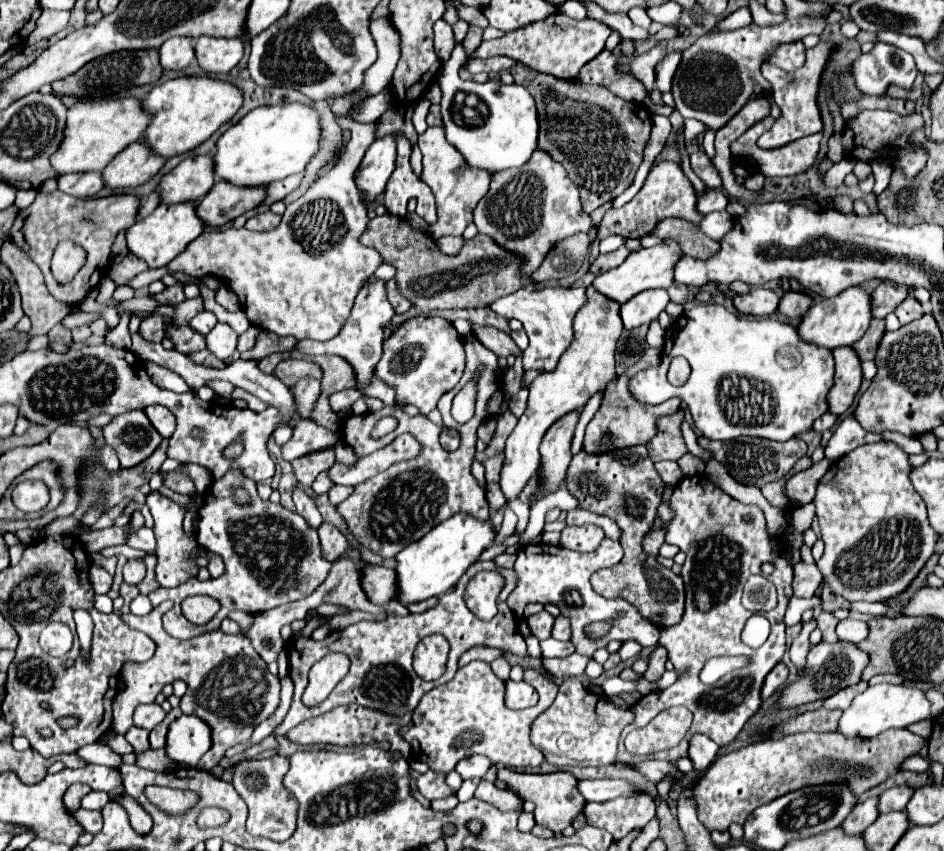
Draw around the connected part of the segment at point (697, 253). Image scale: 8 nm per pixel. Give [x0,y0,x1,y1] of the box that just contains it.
[653,218,719,260]

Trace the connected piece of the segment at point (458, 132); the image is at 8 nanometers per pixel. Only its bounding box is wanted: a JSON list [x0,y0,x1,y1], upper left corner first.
[439,44,537,174]

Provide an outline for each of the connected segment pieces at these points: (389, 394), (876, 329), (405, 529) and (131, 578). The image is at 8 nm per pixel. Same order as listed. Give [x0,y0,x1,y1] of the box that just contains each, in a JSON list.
[[361,376,395,406],[853,320,885,362],[341,336,503,558],[123,560,145,584]]

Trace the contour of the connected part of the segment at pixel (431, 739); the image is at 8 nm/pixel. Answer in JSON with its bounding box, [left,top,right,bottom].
[403,662,555,774]

